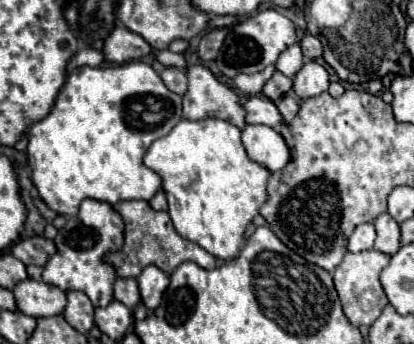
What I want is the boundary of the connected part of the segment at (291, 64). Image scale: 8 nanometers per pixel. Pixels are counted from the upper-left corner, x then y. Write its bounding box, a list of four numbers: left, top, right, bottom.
[276,43,304,79]

